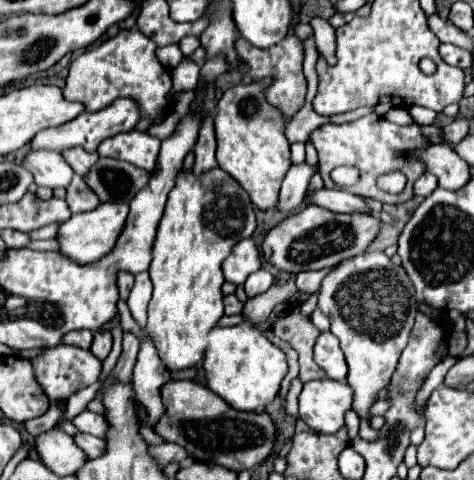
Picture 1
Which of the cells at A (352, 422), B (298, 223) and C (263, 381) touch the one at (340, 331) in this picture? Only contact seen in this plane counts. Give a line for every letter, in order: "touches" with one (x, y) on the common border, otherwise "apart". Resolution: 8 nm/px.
A: touches (355, 413)
B: touches (351, 257)
C: apart

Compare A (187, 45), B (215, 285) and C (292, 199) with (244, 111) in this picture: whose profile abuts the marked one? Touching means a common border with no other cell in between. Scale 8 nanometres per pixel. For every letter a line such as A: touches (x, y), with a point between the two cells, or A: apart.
A: apart
B: touches (237, 183)
C: touches (280, 185)

